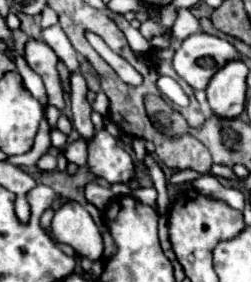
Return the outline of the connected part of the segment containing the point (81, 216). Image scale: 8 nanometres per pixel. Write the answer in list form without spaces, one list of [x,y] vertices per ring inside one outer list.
[[[68,201],[56,209],[52,219],[52,233],[60,243],[74,247],[90,261],[98,261],[102,257],[102,233],[90,213],[76,201]]]

